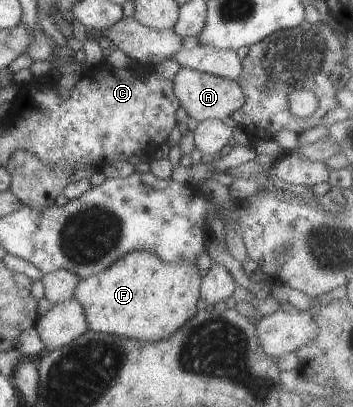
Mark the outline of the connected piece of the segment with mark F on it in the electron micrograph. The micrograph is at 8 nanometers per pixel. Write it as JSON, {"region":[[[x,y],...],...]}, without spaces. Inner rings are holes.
{"region":[[[132,250],[105,270],[79,279],[73,297],[82,304],[88,330],[155,342],[170,337],[197,312],[200,283],[196,265],[164,263],[150,252]]]}

